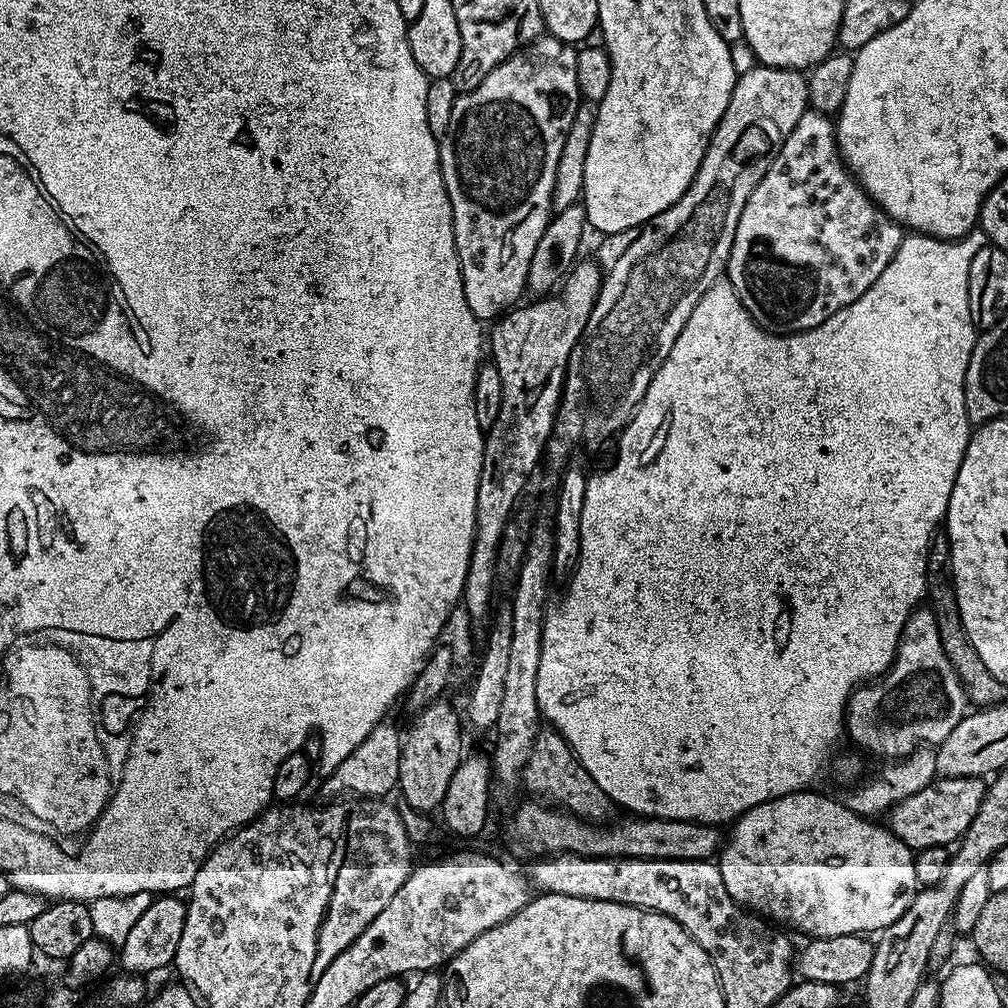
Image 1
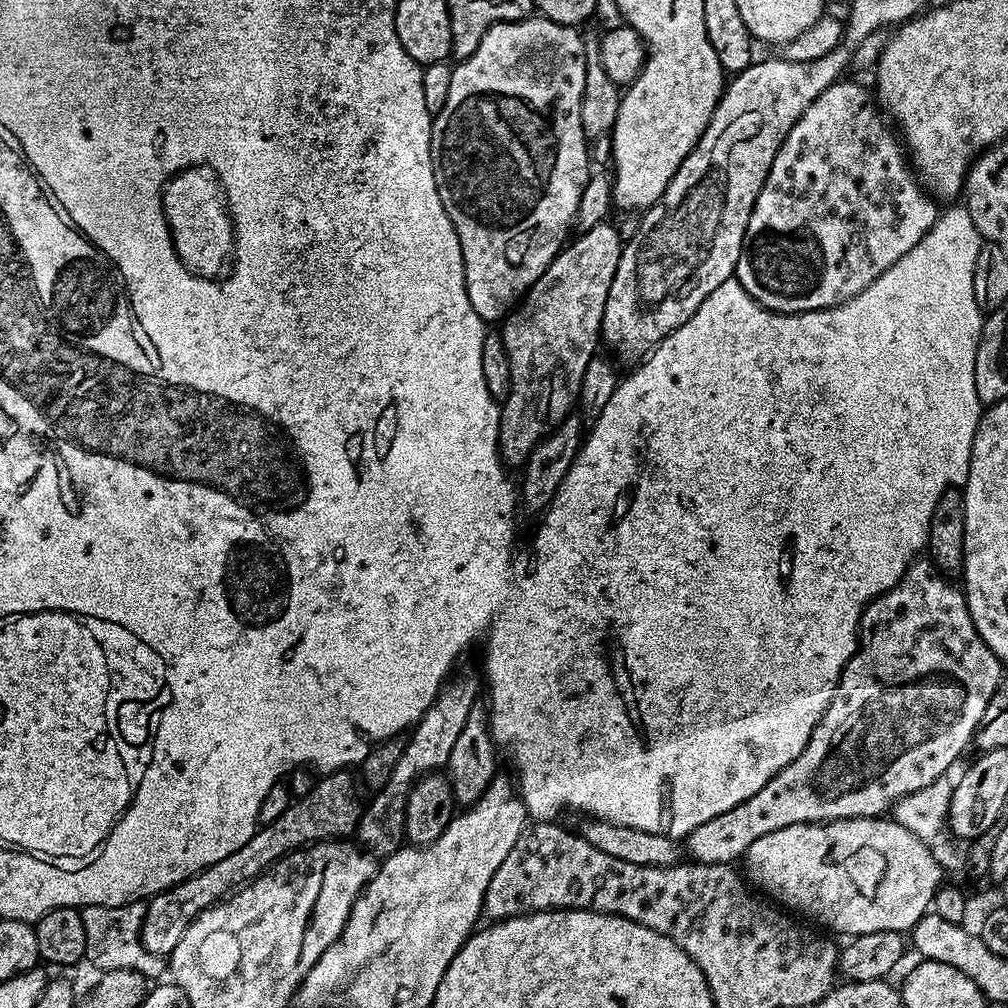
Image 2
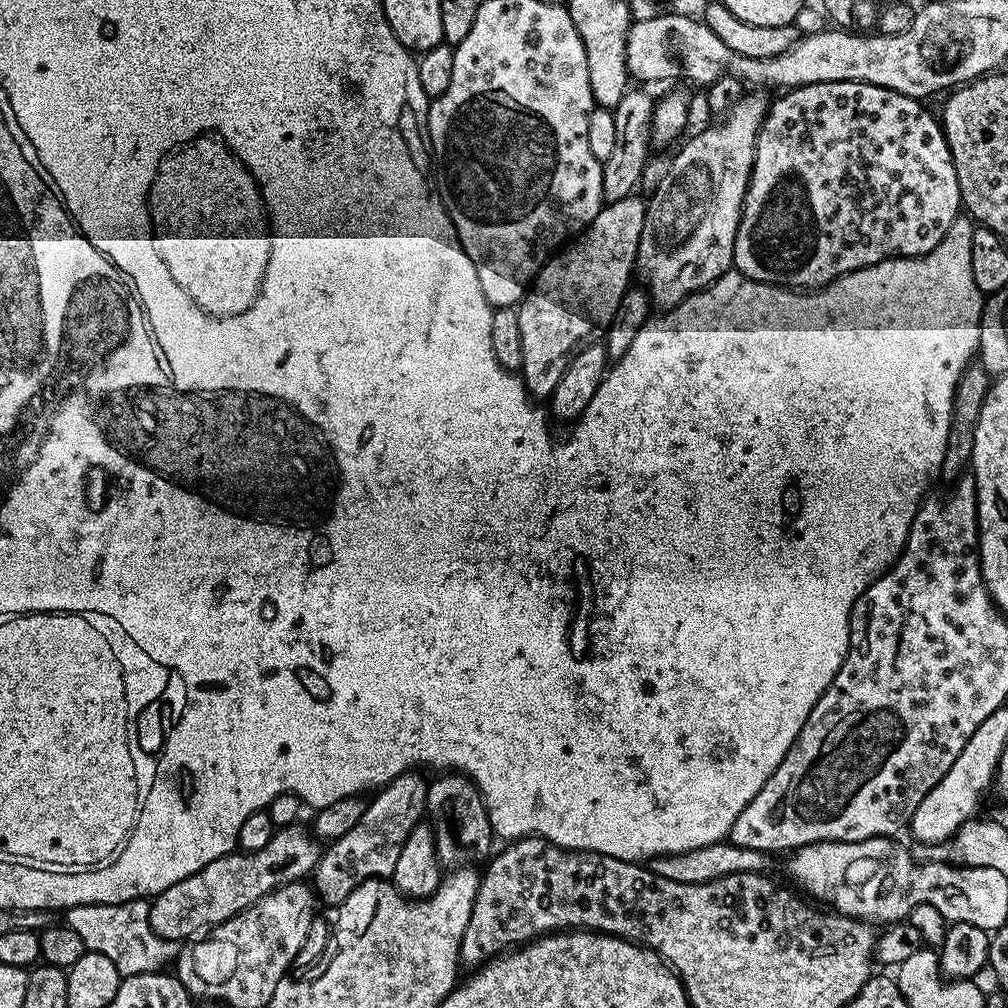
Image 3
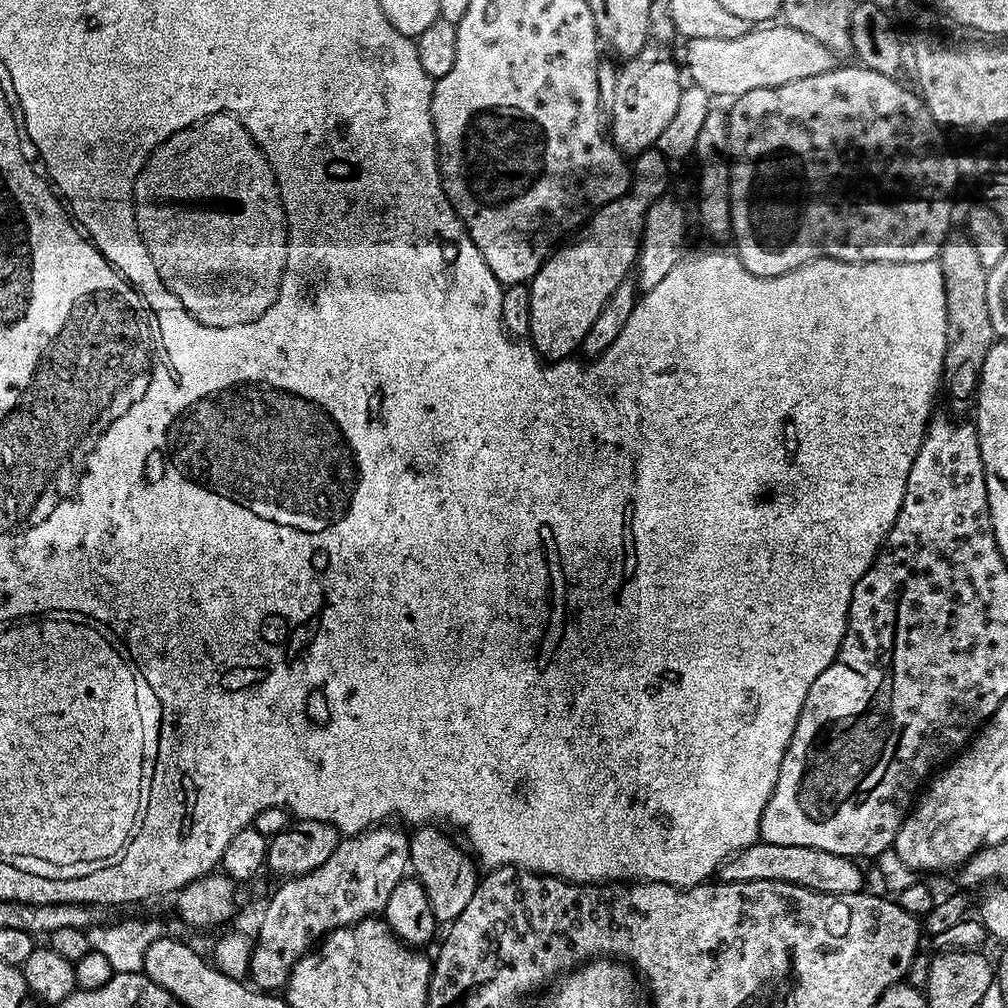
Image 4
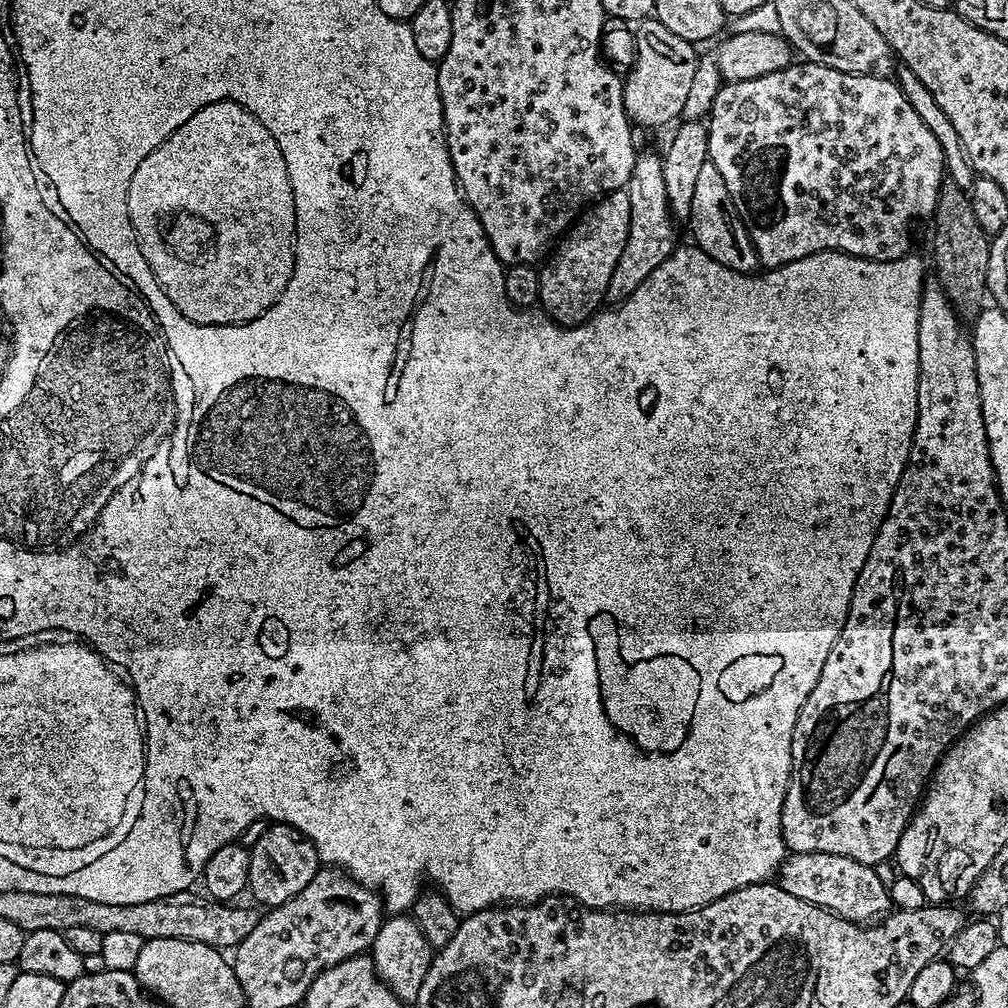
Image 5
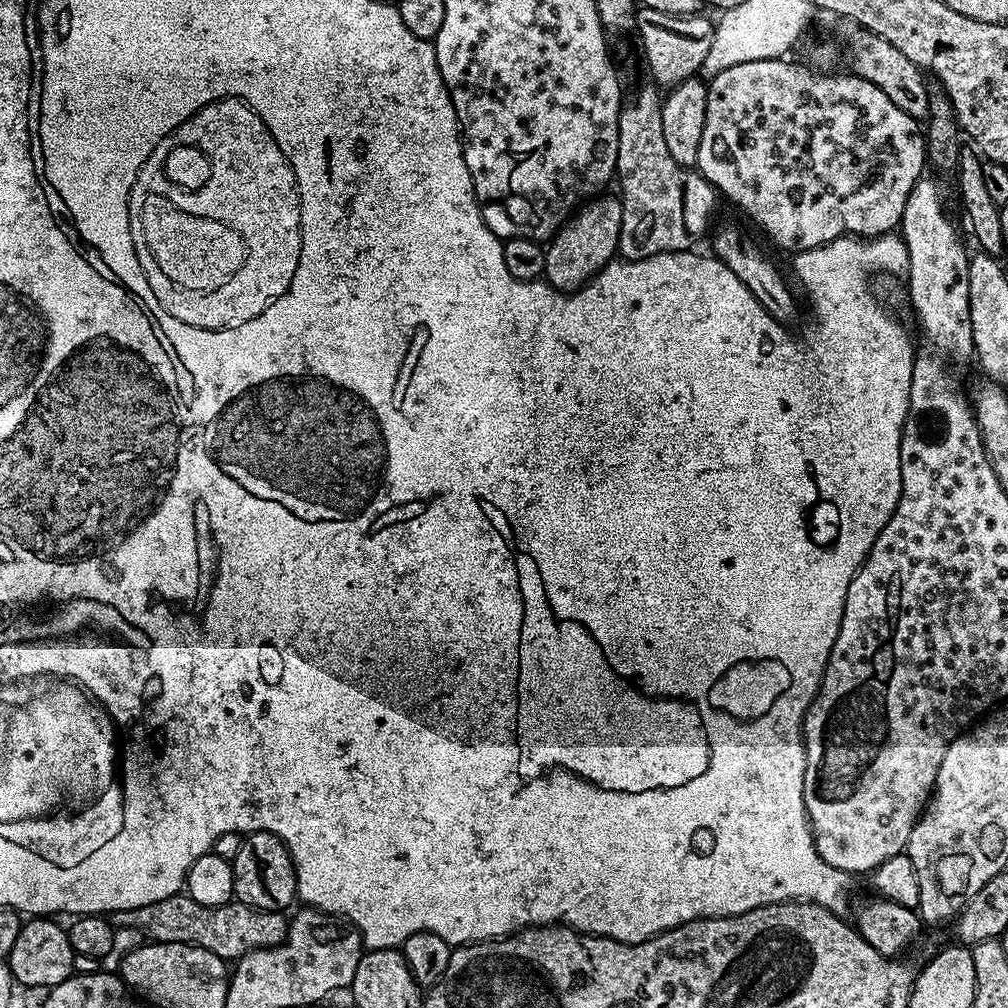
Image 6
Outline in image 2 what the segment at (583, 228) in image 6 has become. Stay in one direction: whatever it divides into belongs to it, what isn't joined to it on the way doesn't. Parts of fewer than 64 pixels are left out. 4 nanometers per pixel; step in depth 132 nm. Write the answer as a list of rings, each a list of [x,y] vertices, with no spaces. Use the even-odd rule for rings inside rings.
[[[605,222],[580,232],[577,237],[576,241],[573,239],[565,243],[542,278],[534,282],[534,286],[528,289],[524,299],[508,313],[502,324],[506,358],[510,358],[510,390],[500,410],[500,458],[512,470],[525,464],[536,443],[557,428],[573,411],[580,394],[582,374],[586,374],[590,358],[597,355],[596,343],[599,345],[602,340],[600,327],[606,310],[606,298],[610,294],[610,282],[614,282],[620,261],[622,236],[620,240],[619,230],[612,222]]]

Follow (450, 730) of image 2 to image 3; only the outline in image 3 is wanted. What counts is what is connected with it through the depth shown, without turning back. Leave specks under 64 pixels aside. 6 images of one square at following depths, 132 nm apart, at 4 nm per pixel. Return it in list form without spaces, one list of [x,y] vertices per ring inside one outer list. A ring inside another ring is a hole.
[[[420,770],[403,772],[384,785],[368,800],[365,813],[354,828],[323,849],[314,873],[314,892],[319,899],[321,896],[329,906],[335,906],[362,882],[391,877],[398,854],[402,854],[402,845],[406,843],[406,834],[426,816],[424,803],[429,781],[423,775]]]

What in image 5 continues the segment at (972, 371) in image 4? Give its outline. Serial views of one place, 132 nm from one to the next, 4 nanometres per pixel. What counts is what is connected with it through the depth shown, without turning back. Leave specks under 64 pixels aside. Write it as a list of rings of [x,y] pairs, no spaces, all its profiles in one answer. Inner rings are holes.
[[[945,179],[940,187],[936,210],[931,217],[932,260],[936,263],[939,287],[944,289],[948,300],[964,318],[975,317],[986,300],[988,267],[990,266],[990,236],[978,226],[974,218],[971,195],[959,188],[954,181]]]

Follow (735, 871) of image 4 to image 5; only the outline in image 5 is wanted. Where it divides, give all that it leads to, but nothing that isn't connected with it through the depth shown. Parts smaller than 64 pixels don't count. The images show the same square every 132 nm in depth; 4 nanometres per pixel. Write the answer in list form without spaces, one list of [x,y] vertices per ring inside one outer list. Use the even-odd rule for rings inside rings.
[[[794,852],[785,855],[780,863],[778,883],[786,894],[794,894],[802,902],[810,902],[844,920],[867,925],[879,921],[893,907],[889,885],[876,872],[879,871],[873,865],[854,862],[854,858],[842,854]]]

